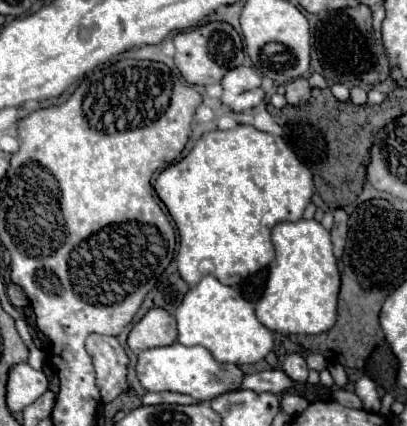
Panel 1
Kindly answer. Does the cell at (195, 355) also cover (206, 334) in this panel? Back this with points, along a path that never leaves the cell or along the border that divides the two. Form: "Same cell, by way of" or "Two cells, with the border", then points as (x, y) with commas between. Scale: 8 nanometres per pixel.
Two cells, with the border (178, 341), (185, 346), (204, 346), (213, 354), (215, 360), (226, 362), (227, 364), (238, 364), (241, 367)

